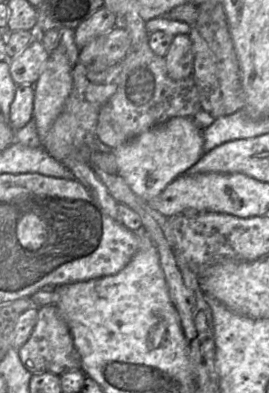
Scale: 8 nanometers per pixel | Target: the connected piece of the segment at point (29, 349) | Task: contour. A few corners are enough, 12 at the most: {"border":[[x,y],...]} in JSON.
{"border":[[55,305],[17,350],[31,374],[81,370],[70,330]]}

